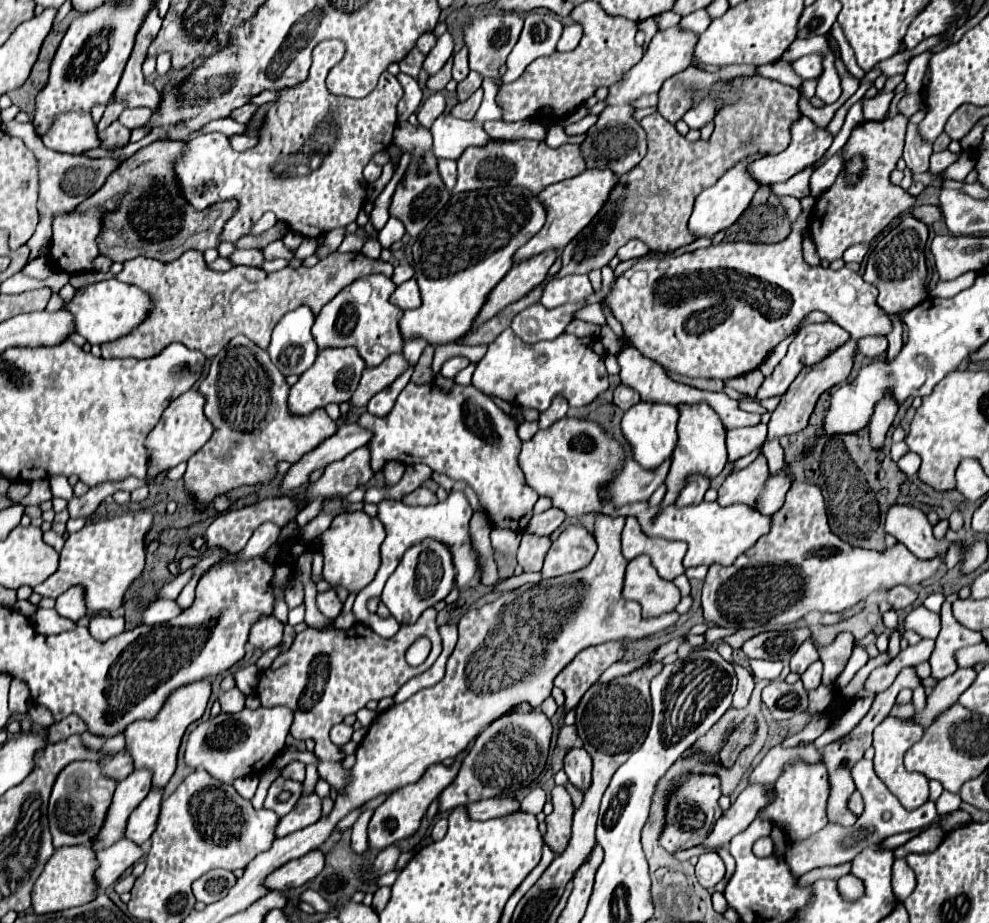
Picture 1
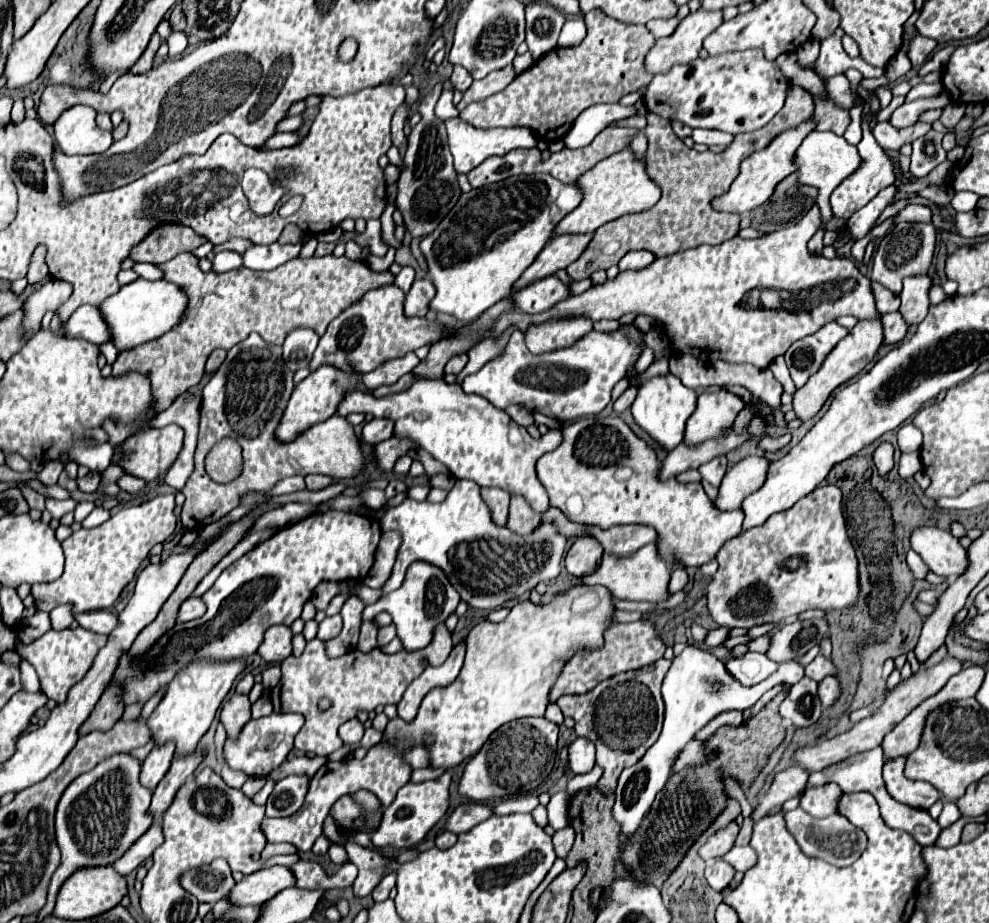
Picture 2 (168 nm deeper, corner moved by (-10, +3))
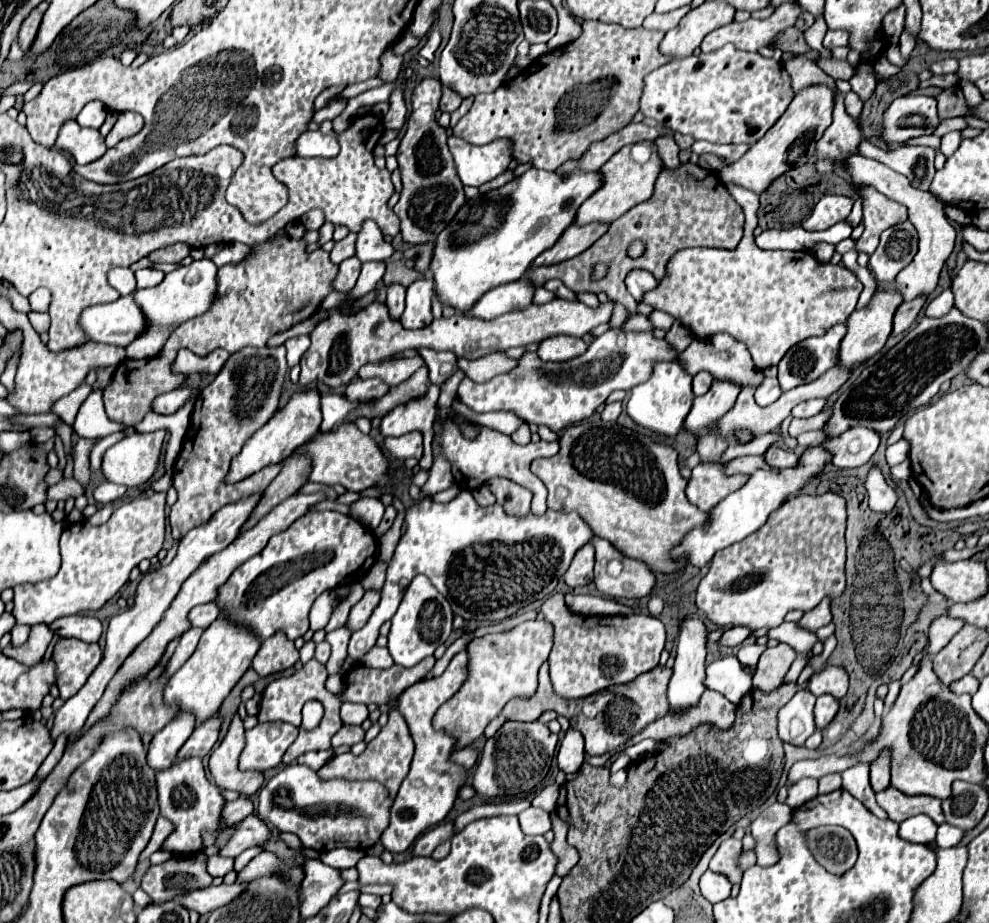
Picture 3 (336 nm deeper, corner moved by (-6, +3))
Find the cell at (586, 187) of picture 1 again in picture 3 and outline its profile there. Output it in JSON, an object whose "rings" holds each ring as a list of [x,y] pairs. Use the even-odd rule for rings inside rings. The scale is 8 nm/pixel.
{"rings":[[[642,141],[629,147],[622,147],[598,171],[602,175],[602,187],[580,205],[574,223],[576,225],[586,225],[586,223],[610,225],[614,219],[618,219],[620,215],[624,215],[626,211],[630,211],[638,203],[648,201],[654,193],[656,177],[662,171],[660,167],[664,167],[664,163],[660,161],[660,157],[658,157],[651,141]]]}

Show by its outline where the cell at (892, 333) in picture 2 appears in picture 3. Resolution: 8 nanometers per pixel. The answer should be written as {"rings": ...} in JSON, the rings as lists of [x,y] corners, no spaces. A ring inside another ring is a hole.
{"rings":[[[916,297],[914,301],[908,301],[908,303],[900,303],[900,307],[896,309],[896,315],[894,315],[894,329],[892,329],[892,335],[900,335],[904,333],[906,329],[912,327],[912,323],[916,321],[922,305],[926,303],[924,297]]]}

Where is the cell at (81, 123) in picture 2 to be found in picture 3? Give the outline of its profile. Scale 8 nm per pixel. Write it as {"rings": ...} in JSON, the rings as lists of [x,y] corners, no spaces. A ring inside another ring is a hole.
{"rings":[[[76,119],[64,123],[64,127],[58,133],[56,147],[60,151],[70,153],[78,165],[92,163],[94,159],[106,153],[104,137],[100,135],[100,131],[92,127],[82,127]]]}

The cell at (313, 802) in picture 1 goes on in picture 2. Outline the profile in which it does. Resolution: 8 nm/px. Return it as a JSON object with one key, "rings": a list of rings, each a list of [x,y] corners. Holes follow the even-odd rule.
{"rings":[[[384,737],[382,743],[374,745],[372,749],[368,749],[364,759],[342,759],[342,761],[328,761],[324,767],[320,767],[316,771],[316,775],[310,781],[310,789],[304,801],[304,807],[292,815],[290,819],[262,819],[260,829],[266,837],[268,843],[290,843],[298,849],[298,853],[306,853],[310,851],[310,847],[314,845],[314,841],[322,835],[322,823],[332,807],[332,803],[336,799],[340,799],[346,793],[354,793],[360,789],[366,789],[370,793],[374,793],[384,807],[388,807],[398,789],[404,787],[410,781],[410,773],[412,767],[404,761],[404,751],[416,747],[416,741],[408,739],[390,739]]]}

